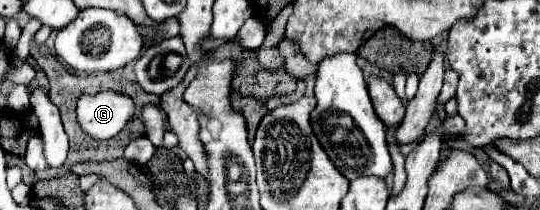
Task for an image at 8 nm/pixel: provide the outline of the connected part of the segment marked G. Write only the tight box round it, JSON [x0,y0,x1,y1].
[77,90,135,140]

